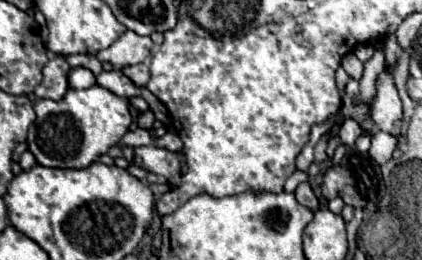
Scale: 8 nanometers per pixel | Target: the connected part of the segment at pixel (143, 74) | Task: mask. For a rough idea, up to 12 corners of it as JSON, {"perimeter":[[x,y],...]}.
{"perimeter":[[146,64],[128,66],[122,70],[138,88],[150,80]]}

